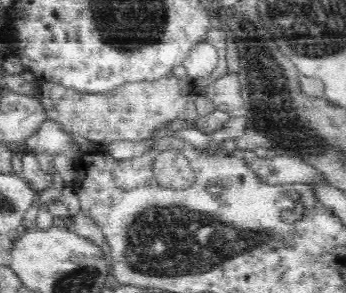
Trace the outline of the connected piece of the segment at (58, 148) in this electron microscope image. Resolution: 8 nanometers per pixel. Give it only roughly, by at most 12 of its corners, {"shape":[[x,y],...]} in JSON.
{"shape":[[49,118],[24,141],[31,154],[76,159],[79,145]]}

